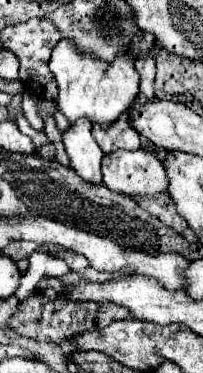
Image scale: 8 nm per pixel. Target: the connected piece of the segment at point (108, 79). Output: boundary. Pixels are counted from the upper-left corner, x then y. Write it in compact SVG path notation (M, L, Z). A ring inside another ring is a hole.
M62 40L50 58L50 70L58 82L58 108L68 118L70 126L74 126L80 118L90 120L98 126L112 126L120 114L130 110L138 94L138 74L134 70L132 52L118 56L112 64L100 62L96 58L84 56L74 48L72 40Z

